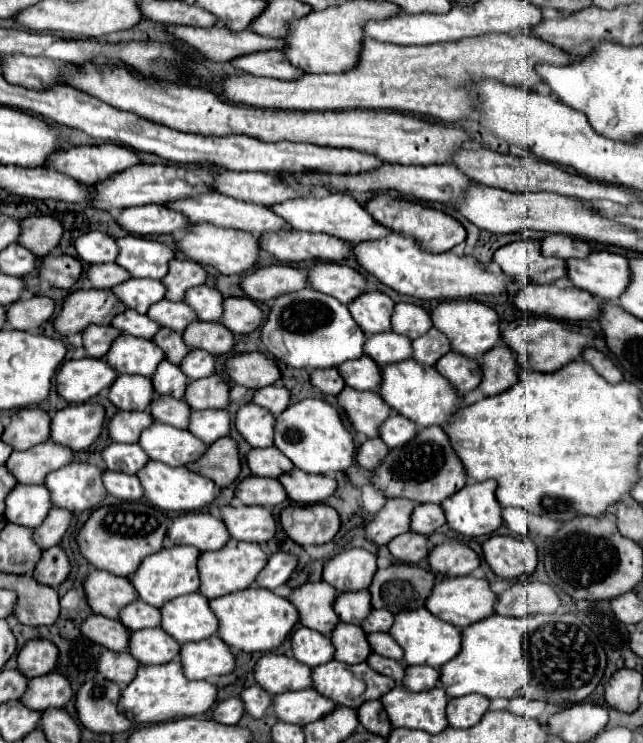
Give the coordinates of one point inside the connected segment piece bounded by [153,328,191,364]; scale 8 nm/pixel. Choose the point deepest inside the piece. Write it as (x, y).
(173, 345)

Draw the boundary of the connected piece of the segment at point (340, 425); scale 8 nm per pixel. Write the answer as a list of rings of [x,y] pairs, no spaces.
[[[307,398],[291,404],[277,416],[275,446],[295,464],[295,468],[309,474],[335,474],[345,472],[355,462],[353,432],[345,426],[343,416],[329,402]]]

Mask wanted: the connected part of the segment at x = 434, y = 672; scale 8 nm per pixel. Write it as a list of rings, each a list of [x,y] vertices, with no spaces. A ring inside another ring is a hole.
[[[409,666],[401,684],[413,692],[425,692],[425,690],[431,690],[433,686],[437,686],[439,676],[441,676],[441,672],[437,668]]]

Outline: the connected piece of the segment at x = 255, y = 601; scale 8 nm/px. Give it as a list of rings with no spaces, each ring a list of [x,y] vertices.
[[[257,586],[215,598],[211,608],[219,618],[219,636],[233,650],[243,652],[271,652],[279,648],[299,622],[299,612],[289,600]]]

